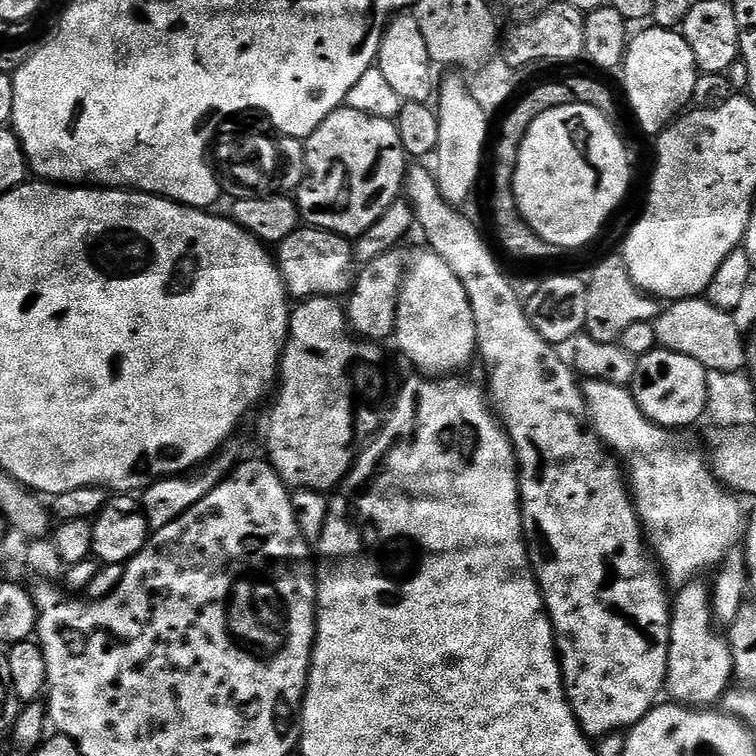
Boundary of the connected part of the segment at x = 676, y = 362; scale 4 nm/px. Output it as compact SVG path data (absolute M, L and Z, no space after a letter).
M658 346L650 354L636 360L630 391L646 418L662 428L685 430L704 419L708 374L708 369L694 362L694 358L686 358L686 354L674 354Z

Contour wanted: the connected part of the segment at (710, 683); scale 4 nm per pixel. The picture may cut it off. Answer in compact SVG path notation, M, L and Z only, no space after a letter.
M693 582L684 585L675 595L668 643L668 678L666 692L675 703L686 708L711 709L719 705L724 691L733 679L732 649L720 636L712 617L712 594L709 585Z

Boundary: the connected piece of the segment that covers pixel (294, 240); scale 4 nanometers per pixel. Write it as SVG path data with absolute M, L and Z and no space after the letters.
M297 228L290 238L286 238L275 249L274 259L280 266L289 297L296 302L308 300L312 296L343 297L351 293L352 285L356 282L358 261L353 241L347 236L323 232L321 228Z

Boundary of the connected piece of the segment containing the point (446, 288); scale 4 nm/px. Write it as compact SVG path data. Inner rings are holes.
M423 250L412 260L412 265L407 265L404 273L404 285L400 288L400 297L398 298L398 314L396 315L396 334L394 344L400 347L400 352L413 364L415 371L425 378L452 378L463 368L468 368L477 359L476 351L476 331L474 330L474 310L470 310L470 298L466 298L466 290L462 290L462 282L458 282L458 274L454 274L454 270L450 270L450 266L446 266L446 262L442 262L442 258L438 258L438 254L434 254L430 250Z

